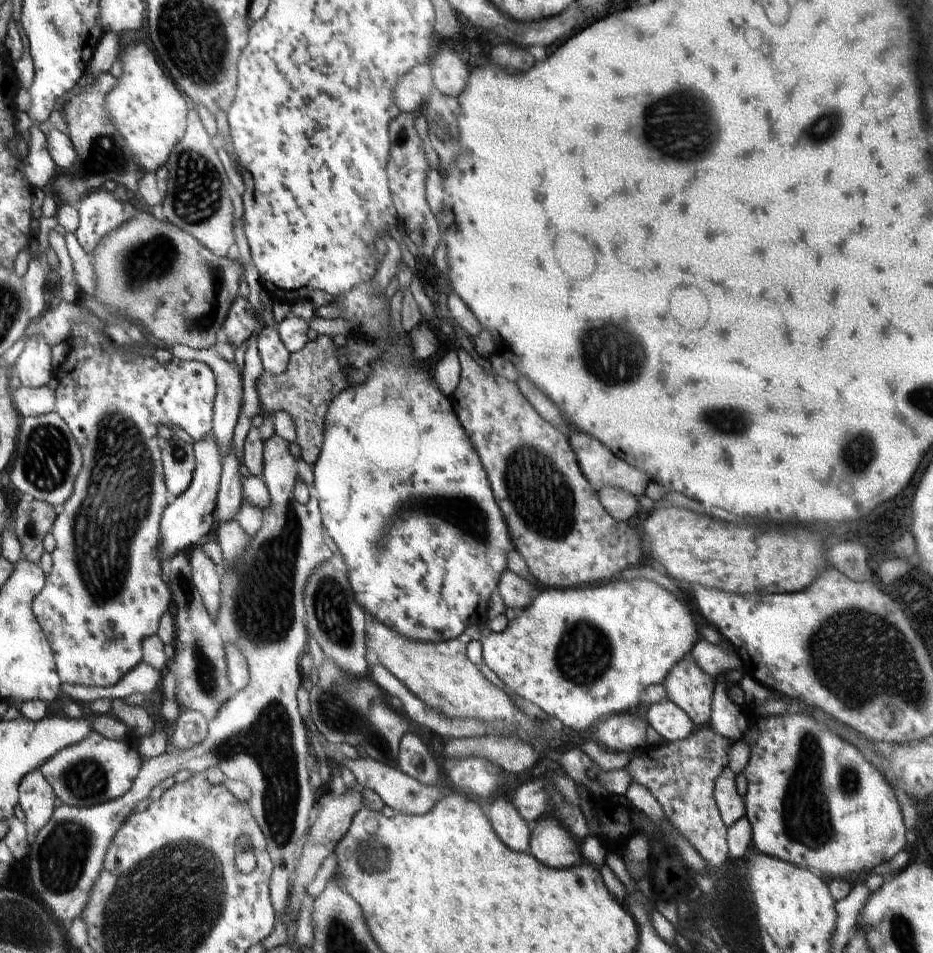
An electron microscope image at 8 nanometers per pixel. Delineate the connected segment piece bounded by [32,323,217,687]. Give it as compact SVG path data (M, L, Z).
M83 323L72 330L71 336L66 341L71 344L66 360L54 370L58 380L54 412L64 420L78 444L83 466L76 476L72 495L63 503L64 512L58 515L54 522L51 534L56 539L56 549L51 553L52 571L47 574L45 588L34 600L32 609L48 642L56 673L62 683L85 685L86 687L112 687L143 661L143 640L158 633L160 618L168 611L171 603L169 586L161 580L163 569L157 548L161 511L171 500L161 464L161 449L158 445L160 438L157 435L157 426L159 424L168 428L173 425L179 426L191 435L194 442L209 438L213 432L213 405L217 394L217 385L212 370L199 361L182 361L173 358L169 364L162 365L153 357L145 356L143 350L135 348L134 352L130 352L133 361L125 362L122 346L118 346L103 332L96 331Z

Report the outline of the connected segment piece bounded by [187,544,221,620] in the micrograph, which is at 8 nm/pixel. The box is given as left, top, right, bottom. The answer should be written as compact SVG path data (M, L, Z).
M193 544L187 558L191 567L194 587L212 619L217 618L221 604L221 569L204 552L202 544Z

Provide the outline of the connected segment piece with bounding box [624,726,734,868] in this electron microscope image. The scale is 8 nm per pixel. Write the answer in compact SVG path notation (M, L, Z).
M710 726L700 728L695 735L676 742L636 749L624 766L632 782L644 785L660 803L668 821L688 840L692 848L708 862L720 868L729 858L727 827L722 823L719 809L713 800L713 786L722 770L728 767L728 756L734 742L722 738Z

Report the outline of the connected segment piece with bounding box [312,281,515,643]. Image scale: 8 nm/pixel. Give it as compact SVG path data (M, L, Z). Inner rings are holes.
M372 281L358 284L353 288L355 291L347 291L339 295L337 302L341 311L339 316L350 326L352 338L355 343L380 343L388 341L388 345L382 350L379 358L364 366L366 371L366 382L356 384L342 390L328 406L328 411L323 421L323 444L317 462L312 466L314 472L314 486L318 491L316 500L321 511L324 528L328 531L334 544L340 549L344 556L344 563L348 564L347 573L355 600L361 607L370 612L374 619L382 621L384 625L395 630L404 637L411 640L428 642L442 642L456 639L464 633L469 625L484 626L489 620L488 604L493 593L497 591L500 578L507 571L507 555L515 550L508 524L492 496L492 488L488 482L488 476L484 472L484 466L472 446L468 434L458 422L454 406L450 397L444 395L435 382L432 372L425 370L422 366L416 366L411 336L403 329L394 332L390 326L390 306L386 302L385 290L375 285Z

